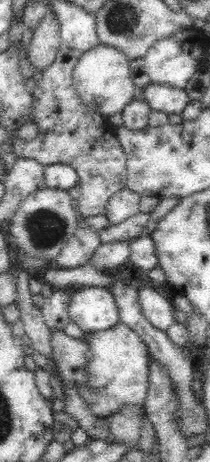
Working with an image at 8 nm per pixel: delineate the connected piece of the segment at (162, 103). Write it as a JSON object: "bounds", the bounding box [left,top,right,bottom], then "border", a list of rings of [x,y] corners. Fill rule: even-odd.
{"bounds":[142,82,189,114],"border":[[[152,82],[142,88],[142,95],[152,110],[167,114],[181,113],[189,101],[184,90]]]}

